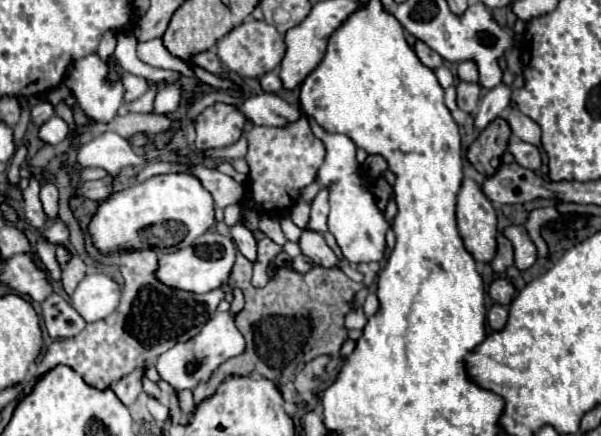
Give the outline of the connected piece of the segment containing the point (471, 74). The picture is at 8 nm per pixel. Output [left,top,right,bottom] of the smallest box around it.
[458,61,478,83]

